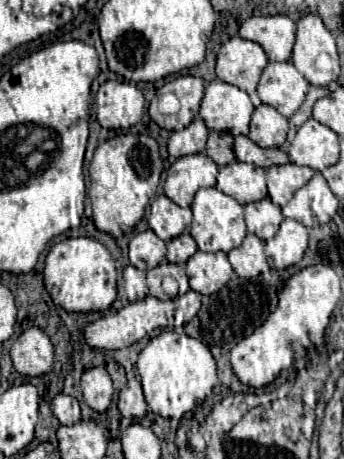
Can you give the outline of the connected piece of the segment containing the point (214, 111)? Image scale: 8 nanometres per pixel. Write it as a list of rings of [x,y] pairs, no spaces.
[[[220,79],[206,83],[200,117],[208,129],[228,131],[230,135],[248,135],[252,111],[254,105],[250,97],[238,87]]]

